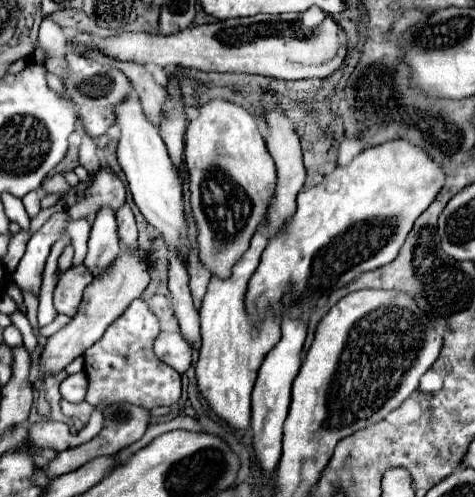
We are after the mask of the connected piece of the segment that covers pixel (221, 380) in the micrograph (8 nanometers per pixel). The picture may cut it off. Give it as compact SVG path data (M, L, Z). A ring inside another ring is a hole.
M261 227L253 239L247 253L233 267L233 275L229 279L211 277L207 295L199 309L201 315L201 351L199 361L195 365L195 377L199 393L209 403L211 411L221 417L229 427L247 431L251 427L251 391L257 379L257 371L269 349L279 343L281 323L269 315L265 323L255 327L245 311L245 291L251 275L255 273L261 253L267 245L267 229Z

